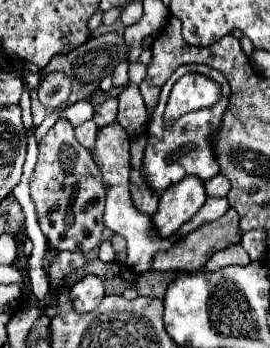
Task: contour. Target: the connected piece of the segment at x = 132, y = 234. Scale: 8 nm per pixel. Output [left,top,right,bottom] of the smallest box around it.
[93,123,177,273]

